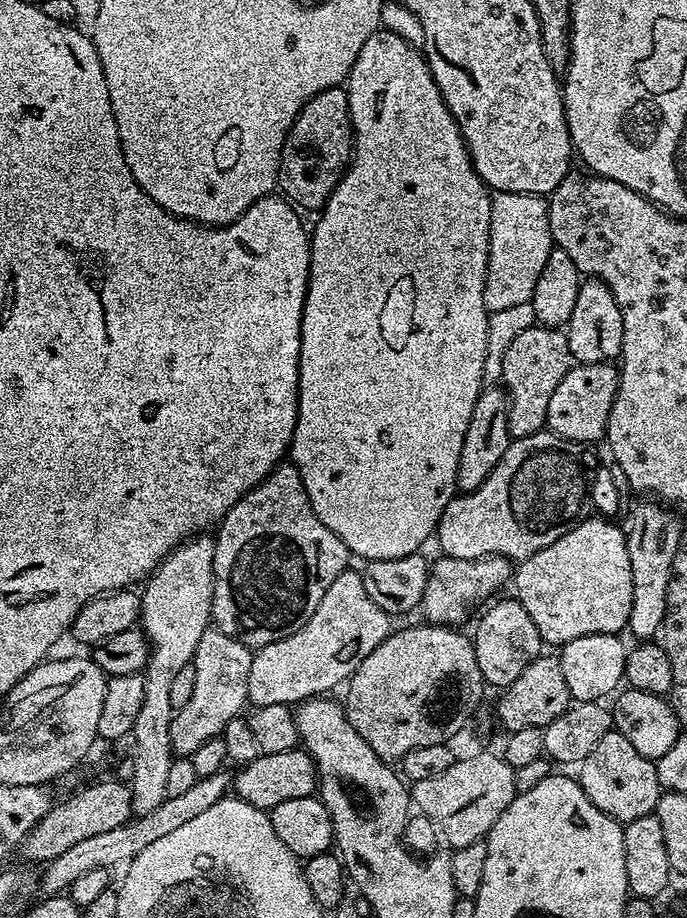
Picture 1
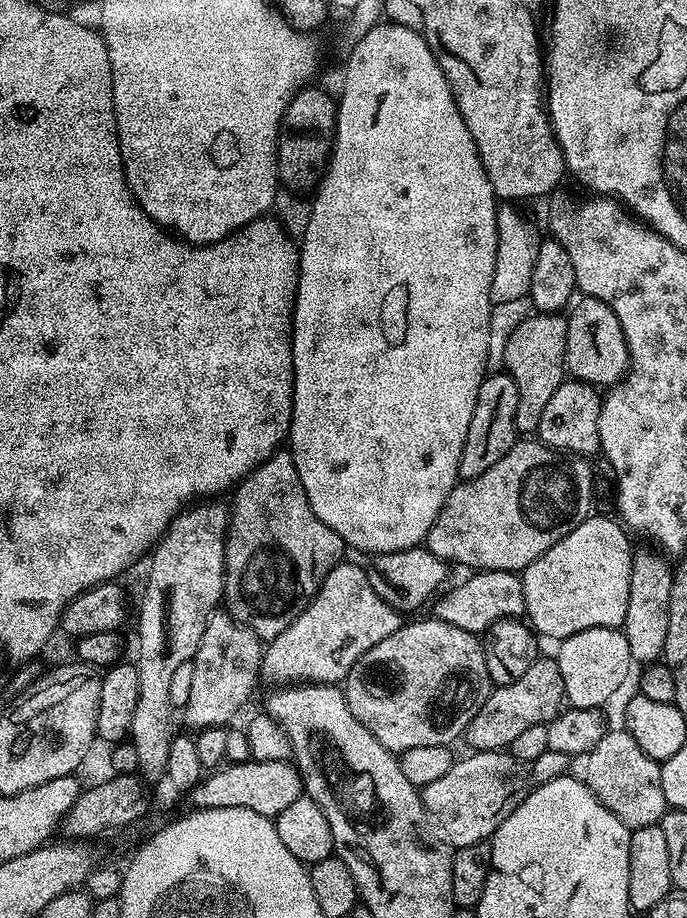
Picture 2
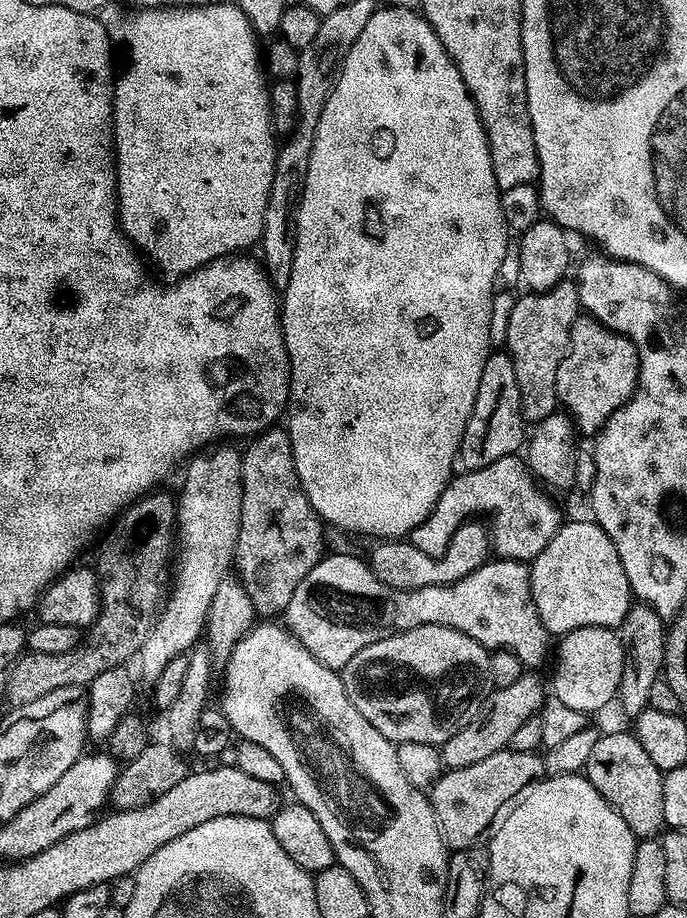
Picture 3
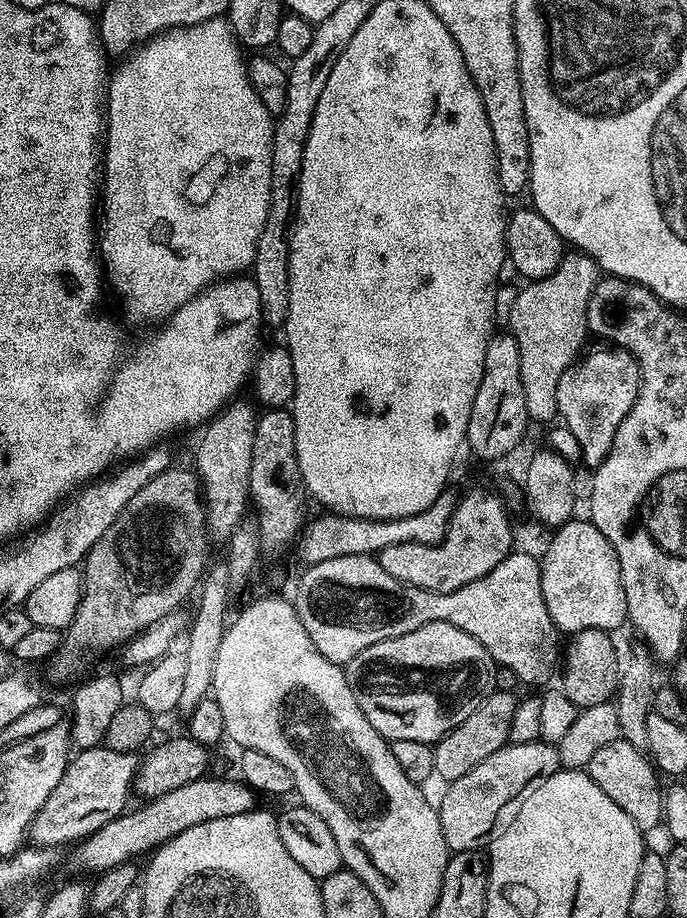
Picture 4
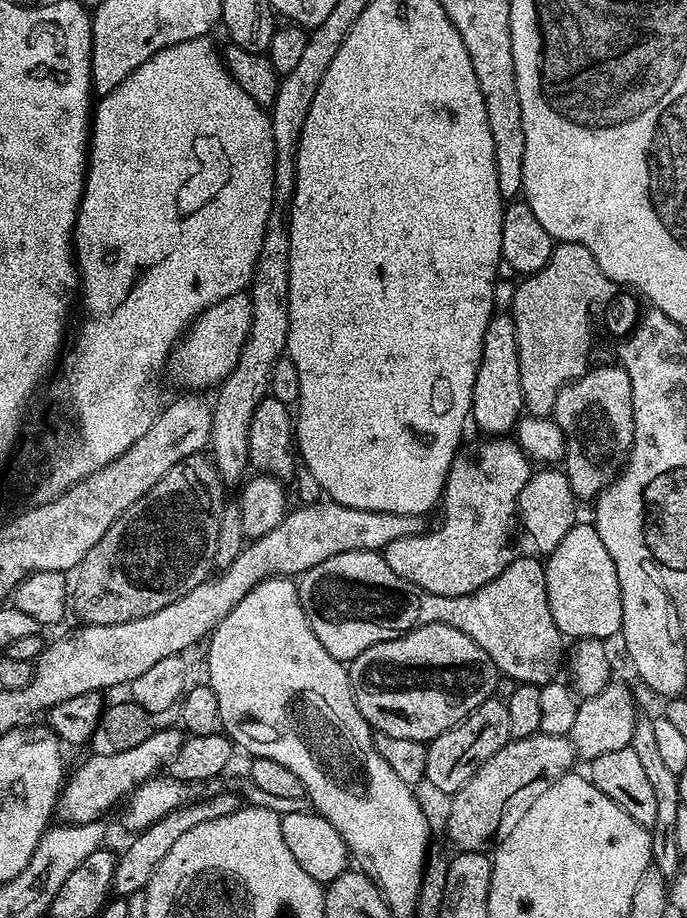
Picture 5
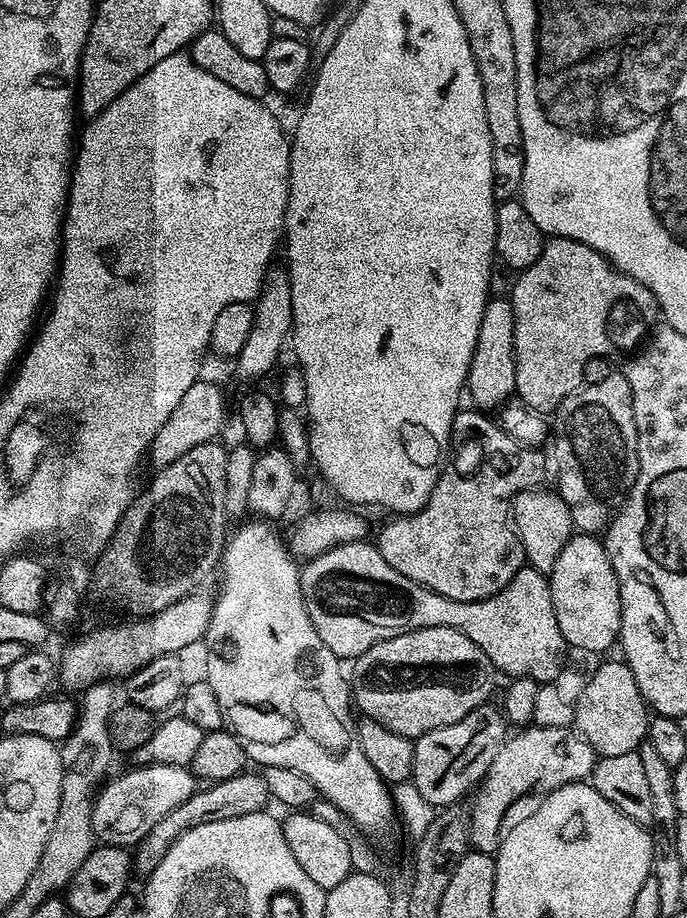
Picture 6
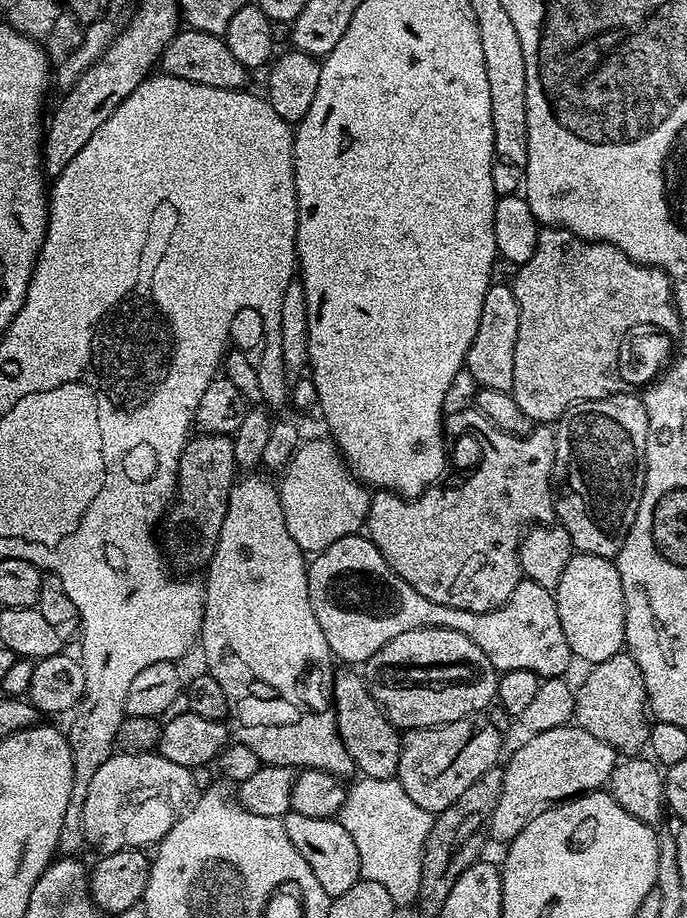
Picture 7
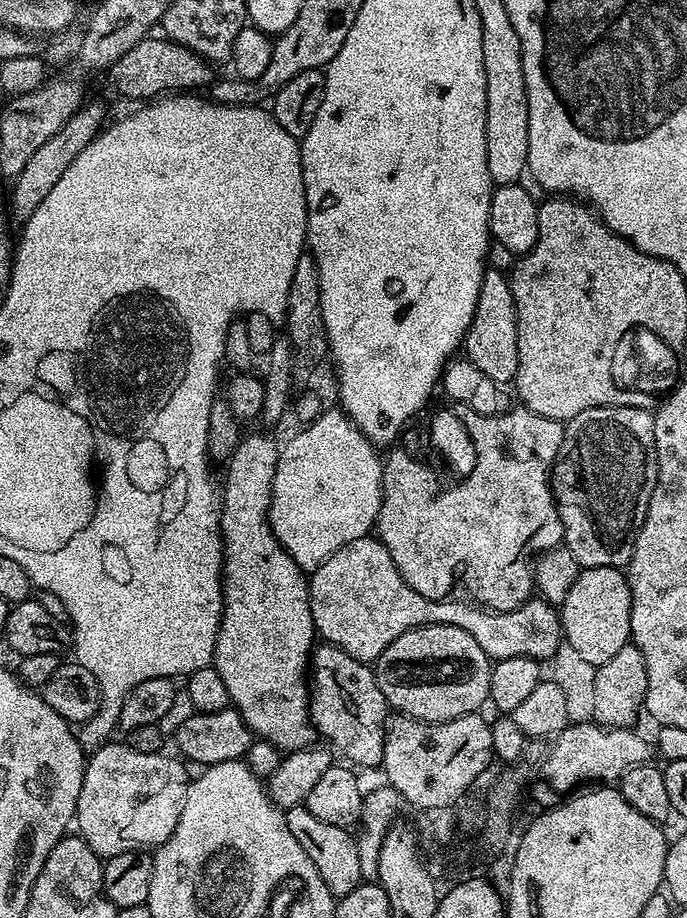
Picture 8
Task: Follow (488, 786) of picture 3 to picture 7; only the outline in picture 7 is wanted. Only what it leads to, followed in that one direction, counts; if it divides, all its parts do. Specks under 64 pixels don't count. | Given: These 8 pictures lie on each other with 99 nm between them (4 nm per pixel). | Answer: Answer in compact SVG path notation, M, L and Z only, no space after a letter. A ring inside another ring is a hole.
M579 726L546 730L529 735L527 739L509 758L508 764L503 765L502 790L490 821L491 839L493 836L503 842L513 840L528 824L528 804L548 806L603 789L611 781L612 771L618 763L618 754L609 744L594 738L594 734Z

